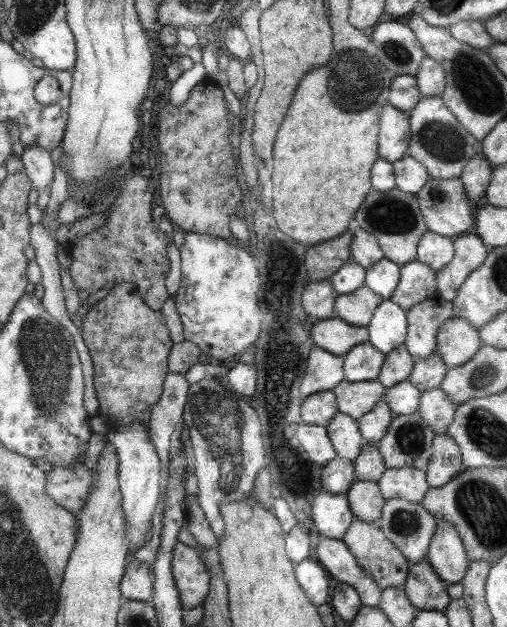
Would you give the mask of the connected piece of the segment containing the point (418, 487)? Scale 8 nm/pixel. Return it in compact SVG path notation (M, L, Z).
M414 467L387 469L377 483L386 501L406 499L412 503L422 503L427 491L432 488L427 482L427 472Z

